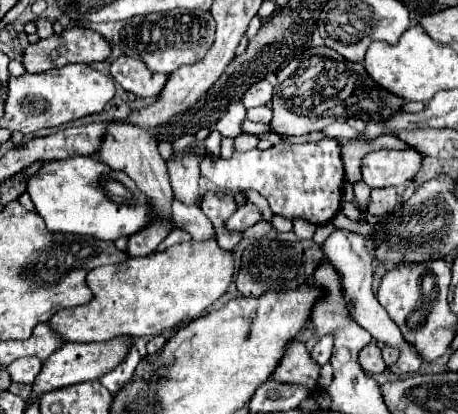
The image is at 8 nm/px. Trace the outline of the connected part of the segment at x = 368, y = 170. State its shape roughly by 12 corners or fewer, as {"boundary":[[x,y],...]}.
{"boundary":[[381,149],[361,163],[371,187],[397,187],[421,169],[413,149]]}

